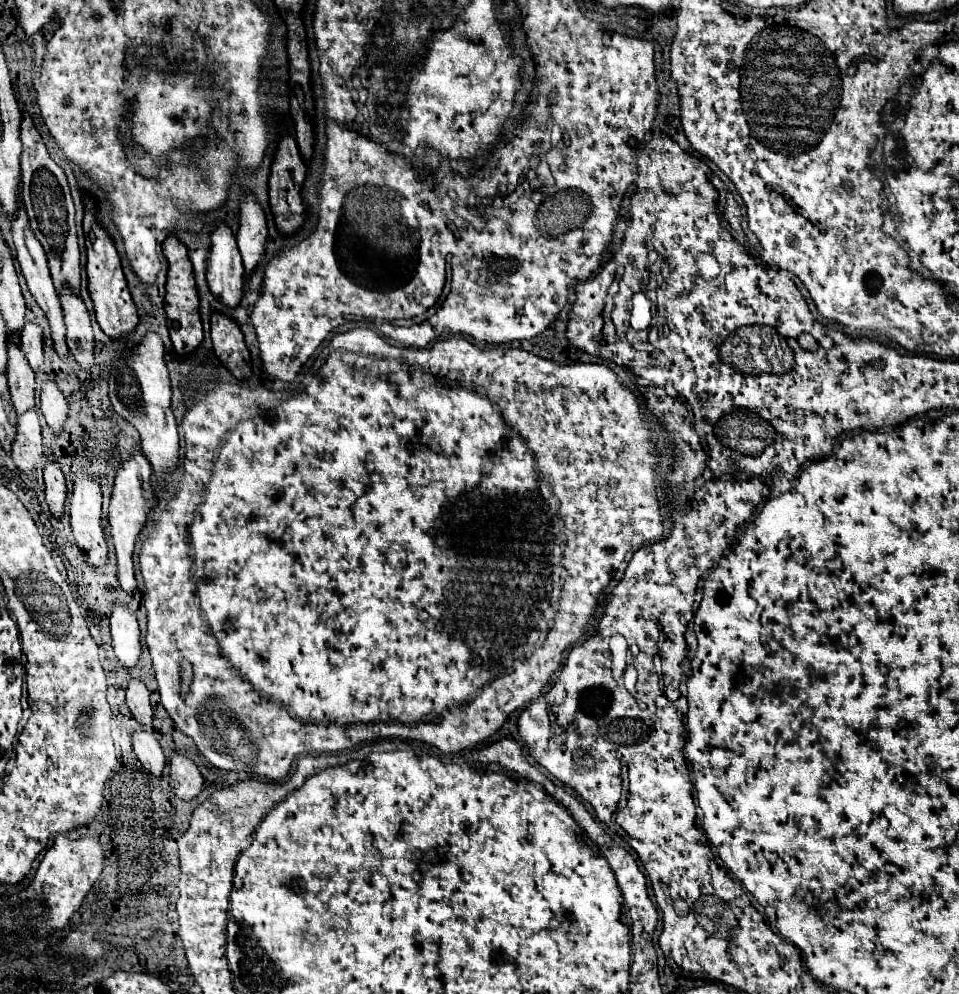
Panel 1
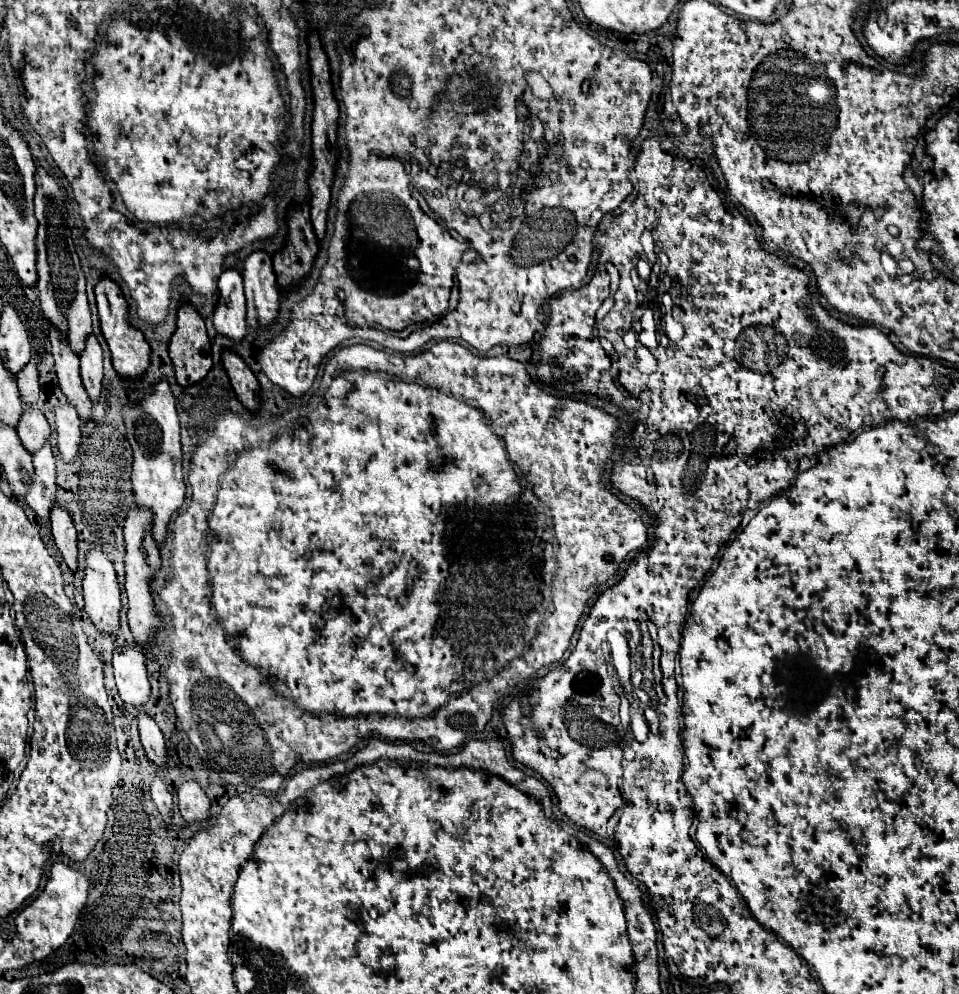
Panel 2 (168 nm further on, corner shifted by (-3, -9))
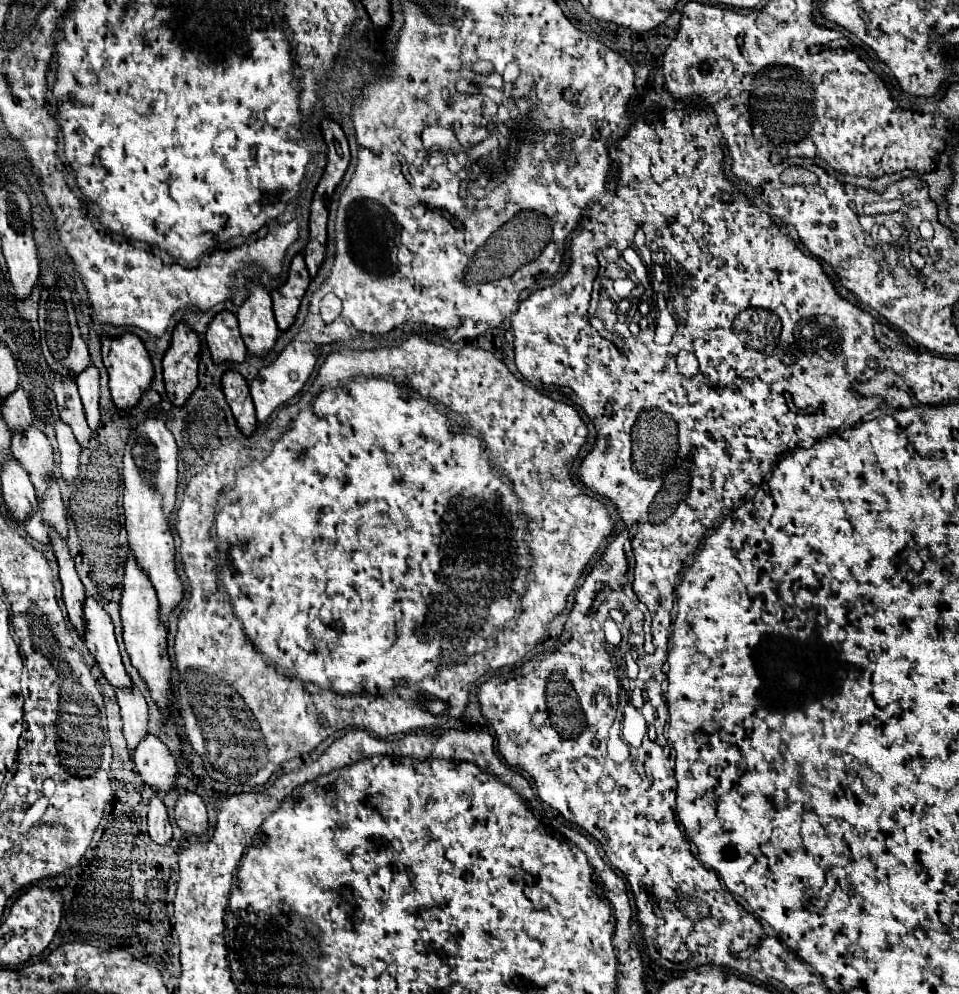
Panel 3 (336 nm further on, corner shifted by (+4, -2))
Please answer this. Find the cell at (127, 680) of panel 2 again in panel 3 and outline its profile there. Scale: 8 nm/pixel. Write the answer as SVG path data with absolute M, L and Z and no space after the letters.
M133 687L127 693L117 693L117 701L121 707L121 719L123 719L123 737L127 741L129 755L133 757L133 749L143 741L143 737L149 735L149 715L147 715L147 703L137 687Z

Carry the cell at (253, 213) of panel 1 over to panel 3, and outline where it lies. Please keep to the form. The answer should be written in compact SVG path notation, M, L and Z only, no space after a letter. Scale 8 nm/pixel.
M249 285L249 297L239 307L237 321L249 355L265 357L275 347L279 329L271 309L271 297L261 285Z

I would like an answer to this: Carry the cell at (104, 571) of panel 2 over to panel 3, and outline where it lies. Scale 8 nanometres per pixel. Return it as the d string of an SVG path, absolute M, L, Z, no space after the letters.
M91 597L85 601L85 625L87 625L85 645L93 655L95 663L101 667L103 677L109 681L113 689L129 691L131 677L127 675L121 663L119 647L113 635L113 623L107 611Z

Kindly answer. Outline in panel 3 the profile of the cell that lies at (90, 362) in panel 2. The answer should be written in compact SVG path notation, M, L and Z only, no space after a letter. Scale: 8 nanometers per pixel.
M91 365L83 373L79 373L75 377L75 383L79 387L87 423L89 423L91 431L97 431L97 427L99 427L99 371L97 371L97 367Z

